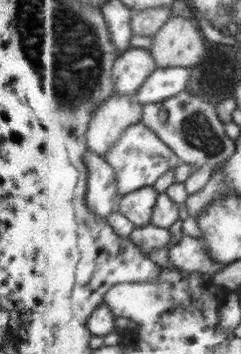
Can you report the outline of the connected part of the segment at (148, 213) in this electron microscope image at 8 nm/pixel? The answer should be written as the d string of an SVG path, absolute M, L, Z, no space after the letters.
M155 186L145 187L123 196L119 203L119 211L135 225L135 229L147 227L152 223L160 195Z

